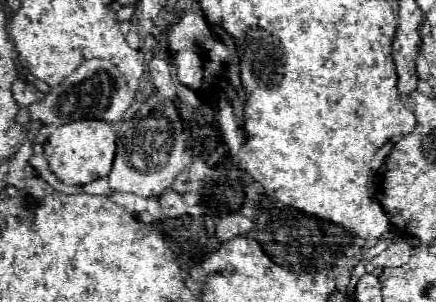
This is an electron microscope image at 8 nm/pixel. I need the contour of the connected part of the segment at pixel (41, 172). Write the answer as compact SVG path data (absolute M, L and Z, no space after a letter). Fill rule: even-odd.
M34 144L34 152L32 152L32 156L30 156L30 166L32 166L32 170L34 170L34 174L36 174L38 178L46 180L46 182L48 182L52 188L56 188L58 192L64 192L64 194L78 194L78 192L80 192L78 186L66 186L66 184L62 184L58 178L54 178L54 176L50 174L48 162L46 162L46 158L44 158L44 154L42 154L42 146L40 146L40 144Z

